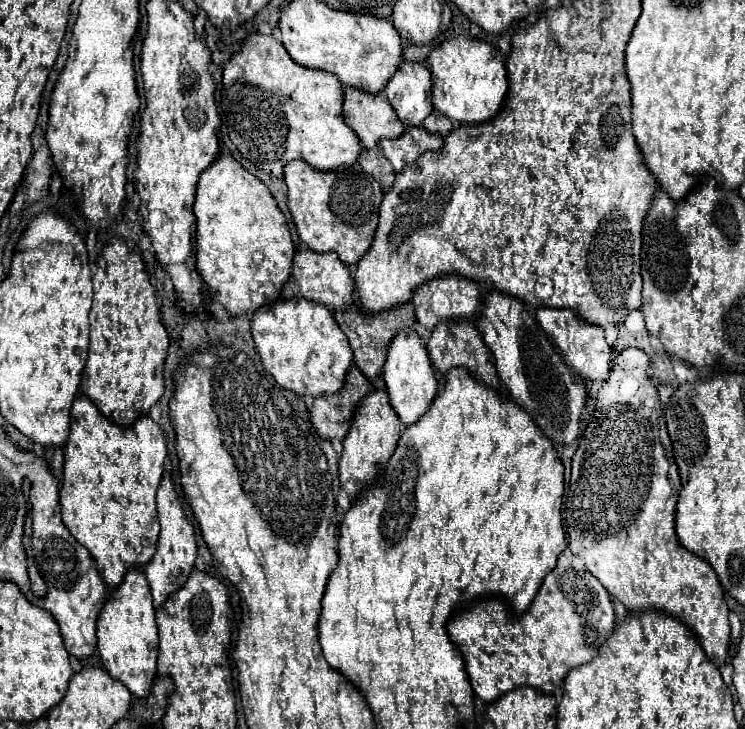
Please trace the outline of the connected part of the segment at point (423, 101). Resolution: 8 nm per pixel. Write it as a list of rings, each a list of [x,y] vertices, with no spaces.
[[[403,61],[397,73],[389,79],[385,95],[405,127],[419,127],[421,121],[433,111],[429,69],[423,63]]]

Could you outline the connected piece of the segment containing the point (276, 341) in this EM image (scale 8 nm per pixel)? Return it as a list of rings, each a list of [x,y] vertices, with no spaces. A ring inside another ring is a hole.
[[[303,297],[283,299],[271,307],[259,307],[251,319],[251,335],[267,373],[283,387],[297,395],[325,395],[339,391],[347,369],[353,363],[347,337],[333,319],[333,313],[319,303]]]

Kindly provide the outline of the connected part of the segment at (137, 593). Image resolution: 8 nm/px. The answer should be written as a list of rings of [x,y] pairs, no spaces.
[[[141,569],[125,575],[123,583],[109,595],[97,621],[97,649],[107,673],[125,683],[125,687],[139,699],[147,699],[153,679],[157,675],[157,623],[151,605],[151,591]]]

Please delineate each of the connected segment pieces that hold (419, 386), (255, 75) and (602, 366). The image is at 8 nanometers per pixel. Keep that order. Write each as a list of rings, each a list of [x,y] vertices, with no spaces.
[[[413,327],[411,329],[399,329],[397,335],[391,339],[391,343],[387,347],[387,359],[383,365],[383,381],[389,389],[393,409],[397,411],[399,419],[405,425],[415,423],[419,419],[419,415],[423,415],[429,409],[431,401],[435,399],[437,379],[435,379],[435,373],[431,369],[431,361],[429,361],[425,343]]]
[[[253,33],[243,41],[247,43],[241,45],[241,51],[223,67],[223,115],[229,139],[241,151],[241,155],[273,177],[283,177],[283,163],[293,159],[303,159],[305,163],[311,163],[311,167],[319,169],[357,163],[361,145],[355,131],[343,123],[343,87],[339,79],[331,73],[297,65],[275,35]]]
[[[539,307],[537,309],[537,321],[551,335],[551,339],[555,341],[561,357],[565,359],[567,365],[573,367],[575,373],[579,373],[587,381],[607,379],[607,371],[611,369],[613,349],[607,345],[605,331],[603,331],[601,325],[593,325],[593,323],[585,321],[573,309],[549,309],[549,307]]]

